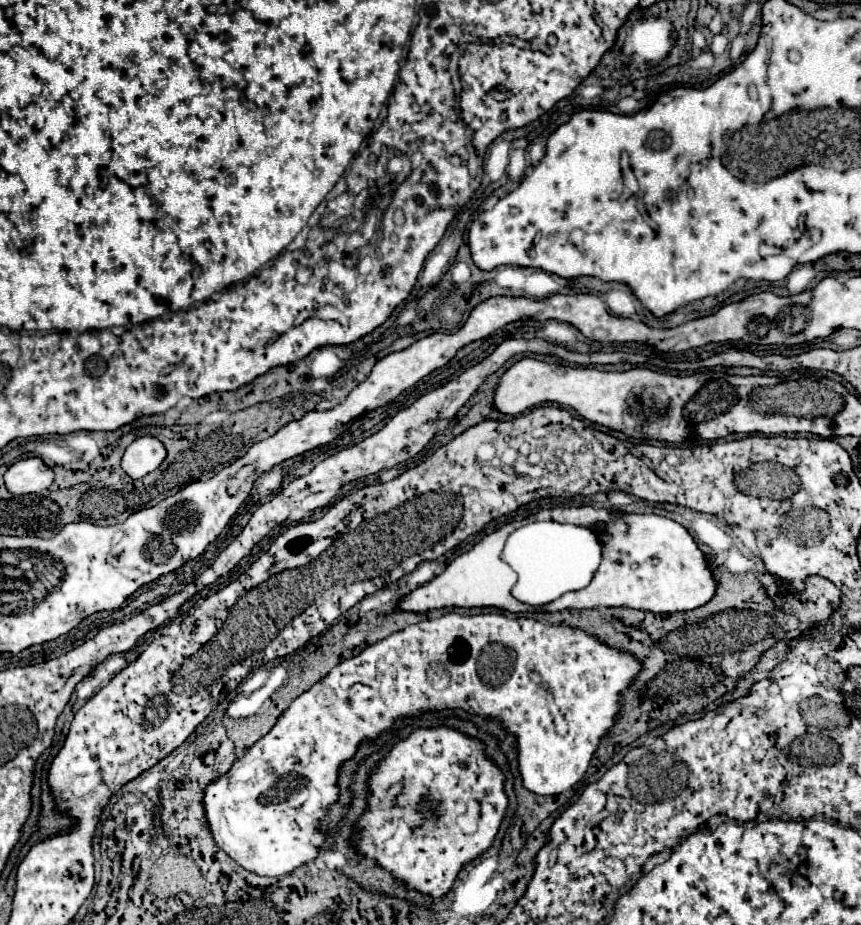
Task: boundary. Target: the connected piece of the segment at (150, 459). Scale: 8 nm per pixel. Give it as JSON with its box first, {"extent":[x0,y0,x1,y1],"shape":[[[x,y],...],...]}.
{"extent":[122,436,166,480],"shape":[[[142,436],[136,438],[124,452],[122,456],[122,470],[138,480],[150,472],[154,472],[162,460],[166,458],[166,450],[162,446],[160,440],[152,438],[152,436]]]}

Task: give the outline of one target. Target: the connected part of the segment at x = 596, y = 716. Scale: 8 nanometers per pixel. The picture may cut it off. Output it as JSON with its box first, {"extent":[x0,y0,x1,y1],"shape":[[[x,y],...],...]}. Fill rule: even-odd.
{"extent":[204,614,640,876],"shape":[[[444,614],[440,618],[434,620],[424,620],[418,624],[412,624],[396,634],[390,634],[388,638],[384,638],[382,642],[368,646],[360,656],[354,656],[350,660],[340,662],[338,666],[332,668],[332,672],[328,674],[326,680],[316,682],[308,692],[304,692],[302,696],[298,696],[290,708],[278,718],[276,726],[264,736],[260,738],[252,750],[248,750],[240,760],[236,760],[236,764],[230,768],[230,772],[222,778],[218,778],[216,782],[212,782],[206,792],[204,792],[204,806],[206,806],[206,816],[208,816],[208,824],[210,830],[214,834],[216,844],[232,858],[236,860],[240,866],[244,866],[250,872],[262,874],[262,876],[284,876],[294,872],[296,868],[312,862],[318,852],[320,852],[320,844],[324,840],[324,832],[320,832],[320,822],[324,820],[324,816],[328,814],[328,808],[338,802],[340,798],[340,784],[338,784],[338,772],[342,768],[344,762],[352,760],[360,748],[360,744],[364,744],[366,740],[374,742],[378,736],[382,736],[384,732],[388,732],[392,728],[392,724],[398,718],[416,718],[422,716],[426,712],[440,712],[440,710],[448,710],[448,708],[462,708],[468,714],[478,714],[486,720],[494,720],[498,722],[510,736],[516,738],[516,756],[518,756],[518,772],[522,776],[522,784],[524,788],[528,788],[530,792],[542,794],[542,796],[554,796],[554,794],[562,794],[566,790],[570,790],[586,772],[590,758],[600,742],[600,738],[608,732],[608,728],[612,726],[616,714],[618,714],[618,694],[628,688],[634,680],[634,676],[638,674],[640,664],[630,656],[624,654],[616,648],[610,648],[602,642],[598,642],[594,636],[588,636],[586,632],[578,630],[578,628],[568,628],[568,626],[548,626],[548,624],[540,624],[532,618],[524,618],[524,616],[504,616],[504,614],[476,614],[476,616],[460,616],[460,614]],[[528,672],[538,672],[542,682],[538,686],[534,686],[534,682],[528,678]],[[550,690],[554,702],[560,706],[562,712],[572,712],[572,706],[576,706],[576,722],[570,724],[566,736],[556,734],[554,730],[554,722],[550,712],[546,710],[546,692]]]}

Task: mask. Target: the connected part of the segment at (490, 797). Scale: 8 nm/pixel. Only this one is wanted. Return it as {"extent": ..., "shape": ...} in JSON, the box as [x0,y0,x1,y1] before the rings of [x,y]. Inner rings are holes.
{"extent":[352,726,508,894],"shape":[[[446,726],[430,728],[430,730],[420,728],[420,730],[412,732],[410,738],[398,742],[398,744],[386,754],[386,760],[382,760],[382,762],[376,766],[376,772],[374,772],[372,778],[368,780],[368,790],[370,790],[370,800],[368,800],[368,806],[366,806],[364,816],[362,816],[360,822],[358,822],[358,830],[360,830],[360,832],[356,834],[356,838],[354,838],[352,844],[358,844],[362,836],[372,836],[372,840],[374,840],[374,844],[376,844],[376,860],[378,860],[378,864],[384,866],[384,868],[388,868],[388,870],[394,874],[396,880],[404,882],[404,884],[410,886],[410,888],[418,888],[418,890],[422,890],[424,894],[432,894],[432,890],[450,890],[450,878],[456,878],[458,870],[468,862],[468,858],[478,858],[482,852],[488,850],[488,846],[492,844],[492,840],[494,840],[494,836],[496,836],[496,832],[498,832],[498,826],[500,826],[500,822],[502,822],[502,818],[504,818],[504,810],[506,810],[506,806],[508,806],[508,798],[506,798],[506,794],[504,794],[504,776],[502,776],[502,772],[498,770],[498,766],[494,766],[490,760],[486,760],[486,756],[484,756],[484,746],[482,746],[478,740],[470,740],[470,738],[466,738],[462,732],[456,732],[456,730],[446,728]],[[472,810],[478,810],[478,818],[476,818],[474,824],[472,824],[472,816],[468,814],[468,812],[472,812]],[[402,822],[410,826],[410,830],[412,830],[410,836],[402,832]]]}

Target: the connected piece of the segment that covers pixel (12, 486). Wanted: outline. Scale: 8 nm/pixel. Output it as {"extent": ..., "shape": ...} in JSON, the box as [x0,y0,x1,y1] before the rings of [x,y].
{"extent":[6,458,54,494],"shape":[[[26,458],[12,464],[6,474],[6,488],[12,494],[40,494],[54,482],[54,472],[40,458]]]}

